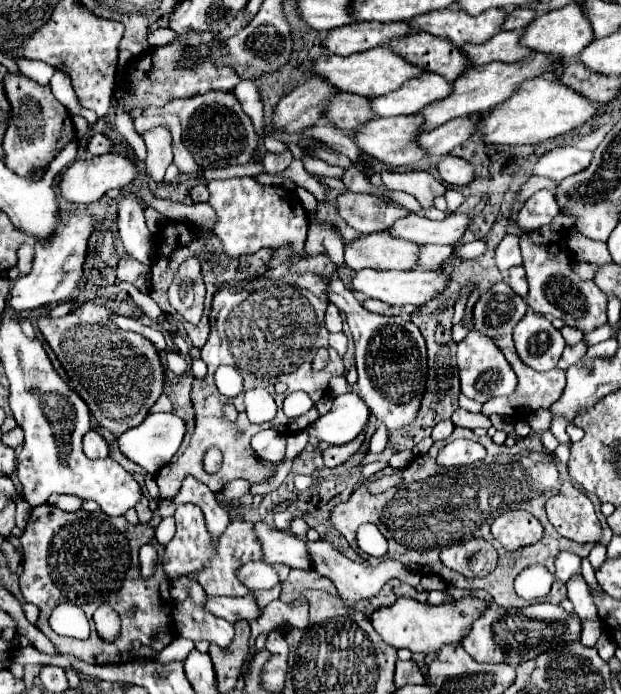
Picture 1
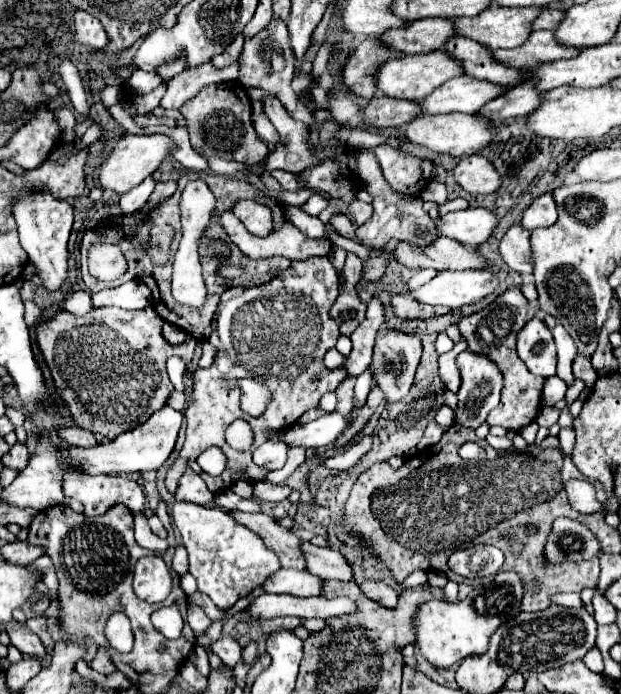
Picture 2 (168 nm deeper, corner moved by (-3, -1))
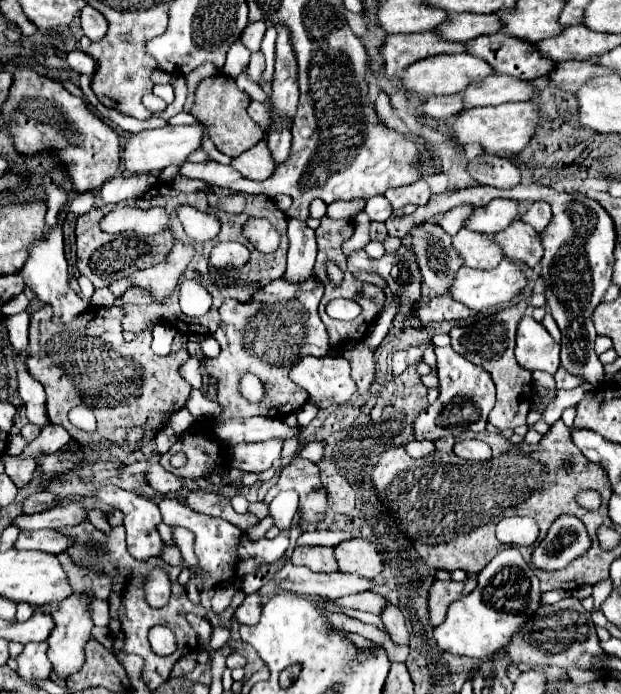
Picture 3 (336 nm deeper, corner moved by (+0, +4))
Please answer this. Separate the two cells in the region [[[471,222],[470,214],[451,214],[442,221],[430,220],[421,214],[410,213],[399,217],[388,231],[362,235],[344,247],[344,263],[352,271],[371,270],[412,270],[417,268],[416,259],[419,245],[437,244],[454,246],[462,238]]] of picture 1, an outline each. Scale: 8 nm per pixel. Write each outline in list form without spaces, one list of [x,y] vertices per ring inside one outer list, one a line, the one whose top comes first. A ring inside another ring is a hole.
[[[421,214],[399,217],[388,232],[393,239],[407,240],[416,245],[450,245],[462,238],[471,222],[470,214],[451,214],[442,221],[430,220]]]
[[[388,231],[362,235],[344,247],[344,263],[352,271],[370,268],[371,270],[412,270],[417,268],[416,259],[419,245],[407,240],[393,239]]]

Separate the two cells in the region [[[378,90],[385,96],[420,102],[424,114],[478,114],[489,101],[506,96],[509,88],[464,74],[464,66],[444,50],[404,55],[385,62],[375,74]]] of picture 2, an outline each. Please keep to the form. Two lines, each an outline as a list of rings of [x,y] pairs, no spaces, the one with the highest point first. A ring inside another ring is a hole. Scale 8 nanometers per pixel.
[[[440,50],[425,54],[405,54],[402,58],[389,60],[377,70],[375,79],[378,90],[382,91],[385,96],[420,102],[446,81],[453,80],[454,77],[460,77],[460,75],[464,75],[464,66],[461,66],[461,62],[453,59],[444,50]]]
[[[464,74],[446,81],[420,100],[424,114],[478,114],[489,101],[506,96],[509,88]]]

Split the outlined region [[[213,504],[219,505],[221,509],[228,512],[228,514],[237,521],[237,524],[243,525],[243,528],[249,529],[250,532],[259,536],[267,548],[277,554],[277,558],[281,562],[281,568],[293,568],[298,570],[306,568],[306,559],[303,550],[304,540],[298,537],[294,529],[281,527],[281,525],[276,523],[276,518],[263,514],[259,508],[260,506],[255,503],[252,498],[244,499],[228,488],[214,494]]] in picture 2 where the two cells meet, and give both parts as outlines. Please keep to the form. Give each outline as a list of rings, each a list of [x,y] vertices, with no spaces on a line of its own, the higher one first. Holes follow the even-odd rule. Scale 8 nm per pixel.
[[[230,488],[223,489],[223,491],[219,491],[219,493],[214,494],[214,502],[213,504],[219,505],[221,509],[224,511],[244,511],[248,513],[259,513],[261,512],[260,506],[253,501],[252,498],[244,499],[239,495],[236,495]]]
[[[228,511],[237,524],[249,529],[263,540],[267,548],[277,554],[281,568],[302,570],[306,568],[306,559],[303,550],[304,540],[298,537],[294,529],[281,527],[276,518],[259,513],[244,511]]]

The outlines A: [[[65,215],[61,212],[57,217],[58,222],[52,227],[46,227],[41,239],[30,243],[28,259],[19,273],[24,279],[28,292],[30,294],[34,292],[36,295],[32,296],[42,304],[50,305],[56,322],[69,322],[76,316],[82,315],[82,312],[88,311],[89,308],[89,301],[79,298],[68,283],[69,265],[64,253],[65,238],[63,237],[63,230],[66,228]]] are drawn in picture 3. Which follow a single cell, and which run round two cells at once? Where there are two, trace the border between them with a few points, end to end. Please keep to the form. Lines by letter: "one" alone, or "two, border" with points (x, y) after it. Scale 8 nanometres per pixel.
A: one

